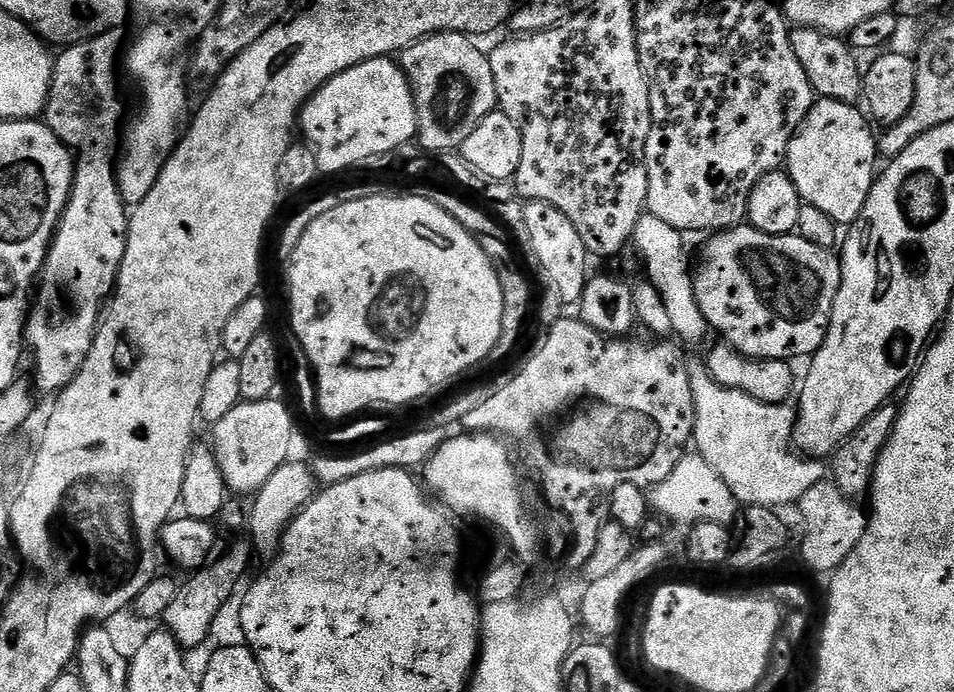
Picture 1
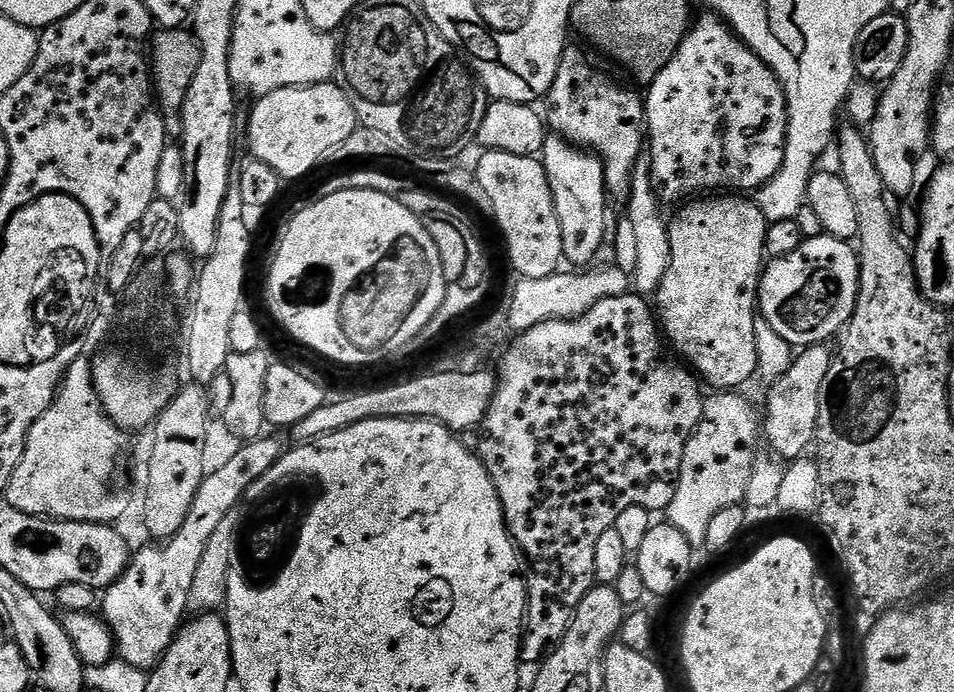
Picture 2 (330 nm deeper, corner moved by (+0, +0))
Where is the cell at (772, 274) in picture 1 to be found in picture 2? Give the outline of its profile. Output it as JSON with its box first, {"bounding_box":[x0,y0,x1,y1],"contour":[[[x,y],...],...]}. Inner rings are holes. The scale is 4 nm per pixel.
{"bounding_box":[758,235,860,346],"contour":[[[830,235],[814,236],[785,256],[775,257],[765,267],[760,277],[758,312],[763,320],[770,322],[786,342],[793,346],[823,344],[831,341],[831,336],[839,337],[856,309],[856,299],[860,289],[860,262],[858,252],[849,241],[839,240]]]}

